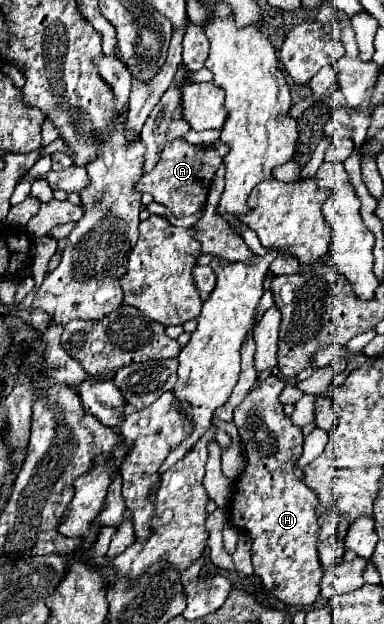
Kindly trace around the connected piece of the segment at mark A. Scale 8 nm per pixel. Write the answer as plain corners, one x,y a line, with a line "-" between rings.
177,138
165,146
163,158
151,170
151,174
143,176
137,190
151,192
155,196
155,202
167,206
177,218
189,216
205,206
209,186
219,164
221,164
221,158
215,154
215,150
203,150
201,146
193,146
193,144
187,144
183,138

